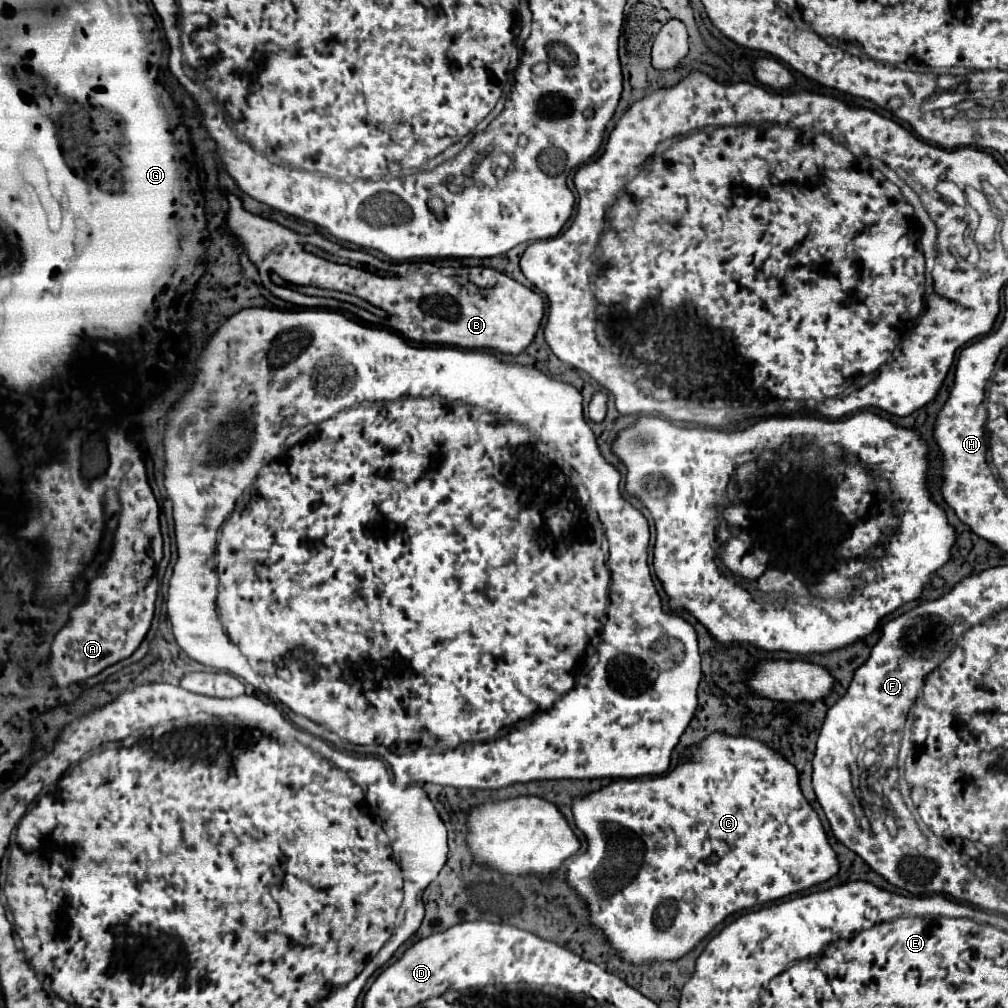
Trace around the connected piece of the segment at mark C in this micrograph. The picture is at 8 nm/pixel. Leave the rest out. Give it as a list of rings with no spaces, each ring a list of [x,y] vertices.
[[[714,732],[700,744],[686,748],[680,754],[676,768],[670,770],[668,774],[662,774],[656,778],[614,780],[612,784],[608,784],[596,792],[590,792],[584,798],[576,798],[572,802],[572,814],[574,814],[576,828],[580,832],[584,832],[584,836],[588,840],[588,848],[586,848],[586,852],[576,854],[568,862],[564,862],[564,872],[560,868],[558,876],[560,878],[564,876],[566,884],[578,894],[578,898],[582,898],[586,902],[590,926],[600,930],[604,934],[608,946],[612,950],[616,950],[618,958],[632,966],[642,966],[646,962],[680,960],[730,914],[744,910],[744,908],[752,908],[756,904],[766,904],[770,900],[784,898],[794,892],[802,892],[804,888],[830,880],[840,870],[838,856],[824,834],[822,822],[820,822],[816,810],[808,804],[808,800],[804,798],[804,794],[800,790],[798,770],[794,768],[794,764],[790,764],[778,750],[772,750],[770,746],[766,746],[758,740],[744,738],[744,736],[730,736],[724,732]]]

